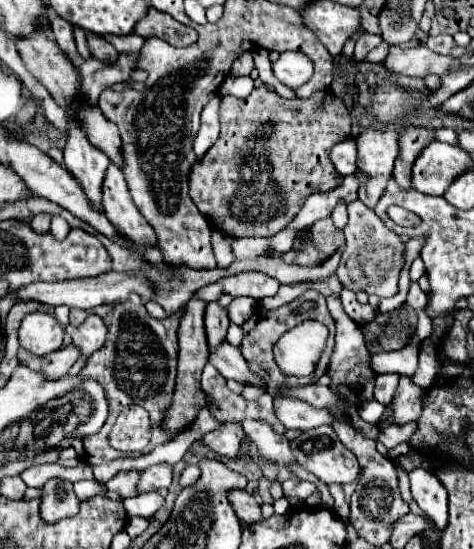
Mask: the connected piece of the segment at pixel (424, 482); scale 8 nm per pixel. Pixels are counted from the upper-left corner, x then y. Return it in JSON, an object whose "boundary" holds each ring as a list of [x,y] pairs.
{"boundary":[[[412,470],[410,486],[414,502],[442,532],[448,524],[448,494],[442,482],[428,470]]]}

